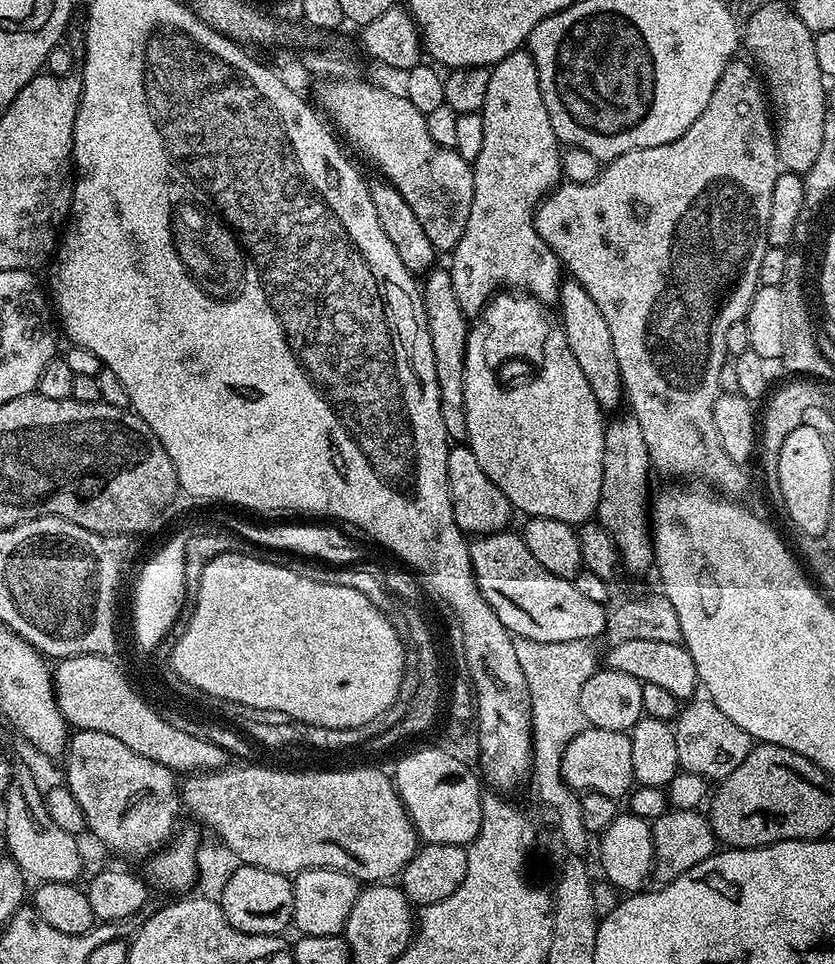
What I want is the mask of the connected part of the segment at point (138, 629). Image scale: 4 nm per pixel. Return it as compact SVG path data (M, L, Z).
M184 526L141 568L134 588L132 634L161 634L165 639L186 594L186 542L196 536L197 527Z

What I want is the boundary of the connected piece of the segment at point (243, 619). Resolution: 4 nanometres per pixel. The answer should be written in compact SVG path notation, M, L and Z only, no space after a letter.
M247 551L227 552L218 554L202 570L198 577L196 588L196 605L192 608L192 617L180 636L180 641L172 648L172 662L170 668L190 686L198 690L209 692L210 695L221 696L223 699L233 700L248 710L280 711L285 718L301 724L313 724L323 728L358 728L363 729L371 725L378 714L401 699L401 682L404 677L404 649L405 642L395 632L394 626L387 620L386 614L366 598L358 590L350 590L350 586L334 586L326 582L310 582L310 578L302 578L302 574L294 574L294 570L285 568L283 564L273 564L271 559L259 560L256 556L248 556Z

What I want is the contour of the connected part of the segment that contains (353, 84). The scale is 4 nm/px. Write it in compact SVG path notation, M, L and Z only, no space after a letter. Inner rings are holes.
M330 78L319 81L314 92L317 107L325 114L335 131L346 142L348 140L356 145L357 152L380 170L383 175L381 177L395 186L414 214L420 212L424 220L432 220L432 212L452 212L452 204L456 204L456 172L471 172L471 163L464 160L455 149L442 148L434 142L426 129L424 115L403 94L394 94L384 88L352 79Z

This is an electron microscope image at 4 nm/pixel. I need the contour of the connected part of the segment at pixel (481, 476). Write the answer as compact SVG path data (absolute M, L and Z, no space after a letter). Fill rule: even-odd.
M466 444L453 445L448 451L447 484L450 490L451 512L461 532L470 536L479 536L495 534L509 527L508 522L511 516L514 516L512 504L478 466L477 458Z

